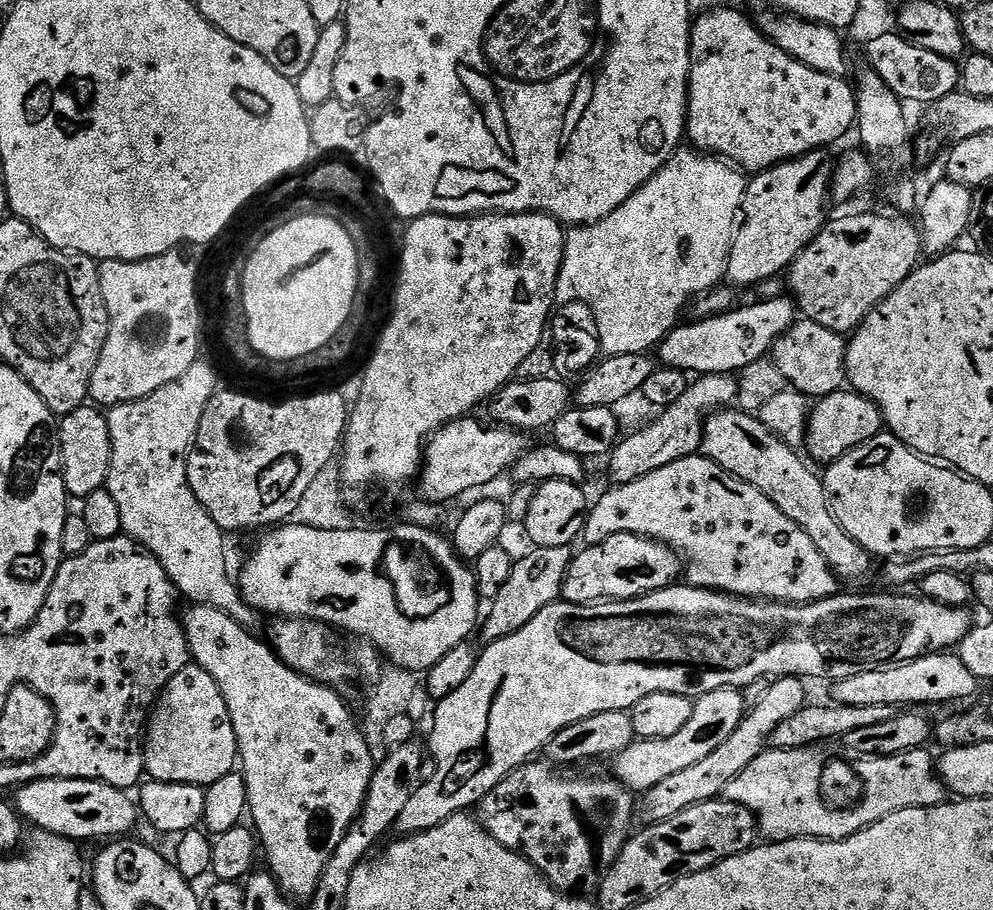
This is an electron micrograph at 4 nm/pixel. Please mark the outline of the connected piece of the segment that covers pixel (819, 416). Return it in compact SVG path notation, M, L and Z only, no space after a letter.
M851 390L832 392L829 396L819 397L811 409L808 418L807 455L813 461L816 459L820 466L827 466L859 444L865 444L870 438L881 435L884 427L884 415L870 398Z

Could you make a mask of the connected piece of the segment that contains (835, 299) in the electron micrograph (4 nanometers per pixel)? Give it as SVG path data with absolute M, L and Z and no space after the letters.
M867 210L854 218L829 219L824 228L798 254L792 267L787 269L790 295L796 307L807 319L826 326L841 334L851 334L860 327L872 309L883 300L912 273L922 260L922 237L919 227L900 214L879 216L873 210Z

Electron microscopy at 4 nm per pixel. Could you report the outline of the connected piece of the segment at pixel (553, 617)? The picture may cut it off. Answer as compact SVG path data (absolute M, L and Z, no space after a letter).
M677 582L669 587L663 588L662 590L658 590L657 592L651 592L650 594L646 594L645 596L635 596L633 600L610 600L607 602L597 602L594 604L569 604L567 602L557 602L551 604L550 606L546 606L544 609L540 611L540 613L534 617L533 620L530 622L526 622L526 626L522 626L522 630L520 632L515 632L514 634L510 634L506 638L502 638L501 640L494 640L491 641L487 645L488 649L481 651L479 655L476 657L476 665L474 666L474 670L470 674L470 678L466 678L466 682L462 682L462 686L458 686L458 690L454 690L454 694L450 694L444 700L439 701L435 705L436 707L436 717L432 720L432 737L429 740L426 740L426 748L427 751L430 753L430 759L433 760L436 764L436 773L434 774L434 778L430 778L429 780L423 781L417 787L416 792L410 798L410 802L406 802L405 808L402 810L402 814L398 814L398 818L396 819L396 823L394 825L395 831L400 834L411 834L414 832L428 832L434 826L438 826L439 824L443 824L445 820L448 820L451 816L459 816L461 814L467 813L469 810L475 809L482 798L486 798L486 794L490 794L490 790L494 790L494 786L498 782L502 782L509 776L510 773L514 771L515 768L520 768L522 765L529 763L533 759L532 756L537 752L537 754L543 753L545 746L550 742L550 738L554 738L554 734L558 734L558 730L562 730L566 726L570 726L574 722L582 722L582 718L590 718L594 714L598 714L599 712L628 712L632 709L636 703L641 700L642 698L646 698L650 694L658 694L659 692L669 692L670 694L682 694L683 696L691 696L693 698L701 696L702 694L706 694L710 690L718 690L719 688L738 688L741 690L747 689L749 685L763 681L765 678L763 676L768 676L767 678L779 678L781 676L794 676L797 678L809 678L808 676L813 676L816 680L824 680L828 679L829 682L835 682L838 680L845 680L846 678L850 678L851 676L857 676L858 674L866 674L867 672L875 672L878 668L883 668L885 666L891 666L893 664L907 664L910 660L918 660L921 656L932 653L932 654L940 654L943 653L945 650L952 650L959 645L960 641L964 640L968 633L972 631L974 627L974 621L972 621L971 611L968 608L951 608L950 606L946 606L945 604L939 604L938 602L934 602L933 600L929 600L919 594L913 594L913 596L899 596L899 591L896 590L888 590L892 592L848 592L845 591L843 594L837 594L834 596L828 596L824 600L815 600L814 602L810 602L809 604L779 604L777 600L754 600L747 596L731 596L729 592L716 592L712 588L693 588L691 584L687 582Z

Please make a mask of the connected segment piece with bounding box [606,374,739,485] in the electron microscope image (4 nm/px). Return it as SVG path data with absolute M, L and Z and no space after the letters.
M732 374L701 376L689 383L686 394L674 402L674 406L663 409L657 420L649 422L645 428L625 435L616 443L616 448L607 457L608 472L612 475L613 485L634 482L634 478L654 474L670 462L678 462L687 456L695 456L704 443L704 421L713 412L719 412L737 403L739 382Z

